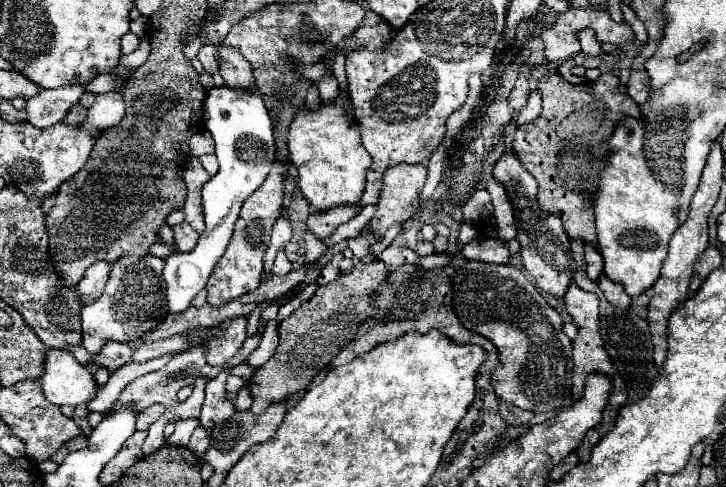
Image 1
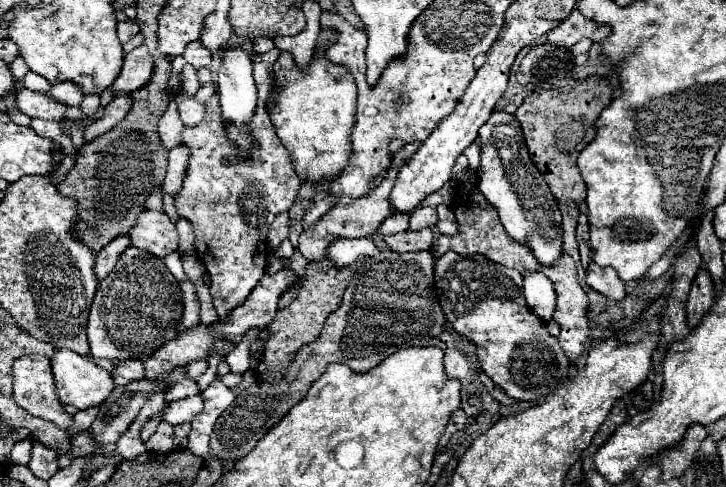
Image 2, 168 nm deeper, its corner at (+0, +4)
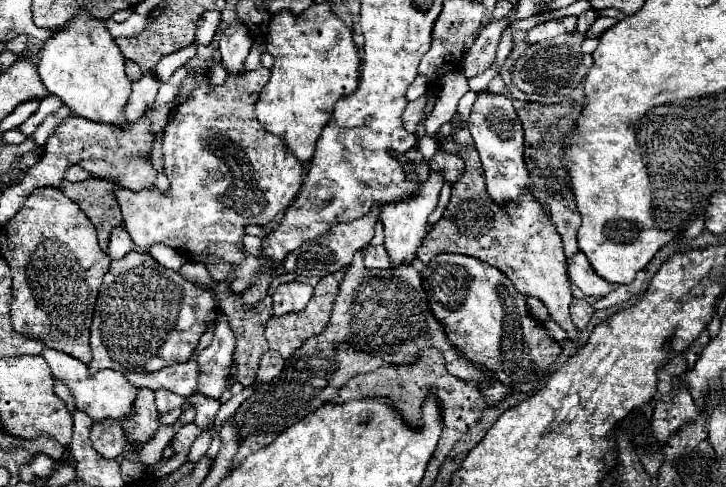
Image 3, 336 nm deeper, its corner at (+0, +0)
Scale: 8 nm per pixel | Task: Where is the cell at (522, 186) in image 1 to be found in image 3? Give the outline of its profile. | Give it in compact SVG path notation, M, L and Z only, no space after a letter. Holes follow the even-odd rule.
M490 90L480 92L472 106L468 128L476 142L476 150L480 154L482 170L486 178L486 190L492 200L504 206L506 202L516 200L520 194L524 194L524 190L532 190L528 170L524 164L524 156L522 156L524 154L524 132L522 132L522 124L516 116L516 110L510 98L502 94L494 94Z

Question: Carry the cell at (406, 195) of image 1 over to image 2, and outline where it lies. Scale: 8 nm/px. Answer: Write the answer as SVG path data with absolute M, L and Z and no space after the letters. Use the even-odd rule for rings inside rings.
M392 168L386 170L386 176L384 180L380 182L378 188L374 188L368 196L356 200L354 204L350 206L336 206L336 208L330 208L318 222L314 222L312 226L308 226L306 230L302 230L300 238L298 238L298 250L302 252L302 256L308 260L308 262L318 262L318 260L324 260L326 258L326 248L340 236L340 238L368 238L376 232L376 228L382 224L382 220L386 216L392 214L392 208L390 208L390 192L392 192Z

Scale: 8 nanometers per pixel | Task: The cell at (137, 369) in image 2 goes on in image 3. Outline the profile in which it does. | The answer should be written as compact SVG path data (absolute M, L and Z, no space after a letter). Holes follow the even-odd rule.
M140 388L138 398L134 402L134 416L122 422L128 446L142 448L148 440L152 440L158 428L160 422L158 422L158 410L154 406L154 392L148 388Z

